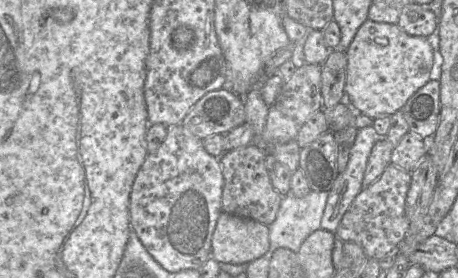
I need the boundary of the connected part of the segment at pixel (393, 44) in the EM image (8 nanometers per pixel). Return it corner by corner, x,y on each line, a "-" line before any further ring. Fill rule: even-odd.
367,19
345,53
345,101
356,113
371,119
391,116
400,111
408,99
431,80
434,54
427,38
411,36
397,24

